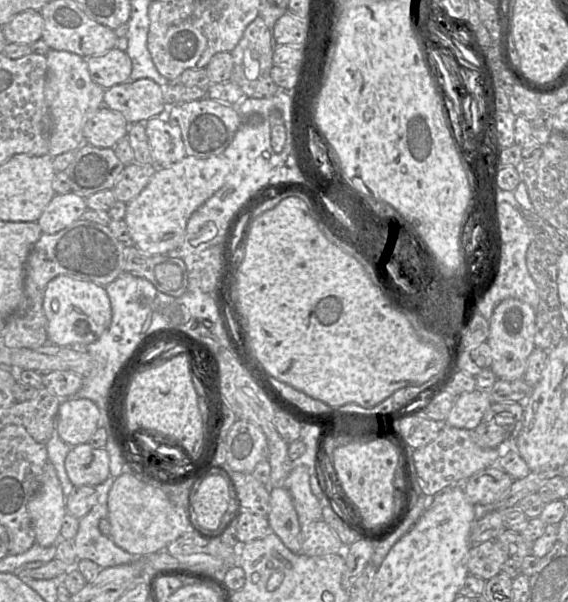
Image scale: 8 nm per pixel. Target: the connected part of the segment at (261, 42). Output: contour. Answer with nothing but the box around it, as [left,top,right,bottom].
[230,16,281,98]

